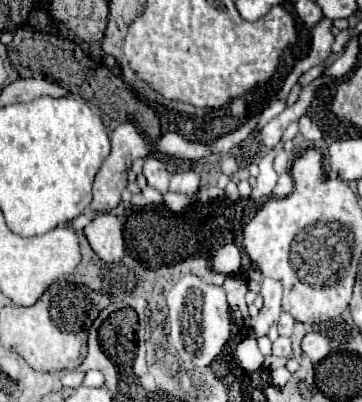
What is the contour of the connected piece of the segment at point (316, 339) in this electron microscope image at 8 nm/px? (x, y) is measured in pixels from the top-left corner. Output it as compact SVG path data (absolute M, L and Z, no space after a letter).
M307 333L301 341L301 349L313 363L319 363L321 359L325 359L331 353L329 339L321 333Z

